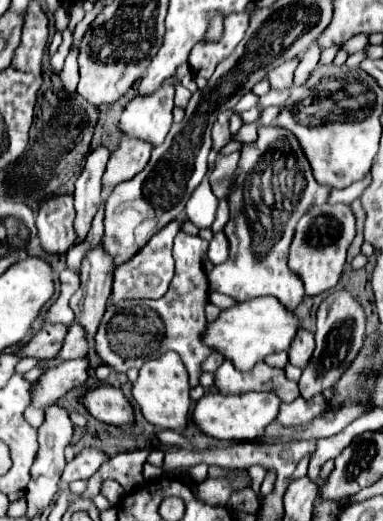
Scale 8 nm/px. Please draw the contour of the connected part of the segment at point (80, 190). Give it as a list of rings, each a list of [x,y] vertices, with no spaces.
[[[99,147],[95,151],[89,153],[83,173],[79,175],[77,183],[75,183],[75,233],[77,233],[77,241],[75,245],[83,243],[83,239],[87,237],[89,229],[91,229],[91,221],[97,213],[97,205],[101,199],[101,177],[105,173],[105,165],[109,159],[109,151]]]

